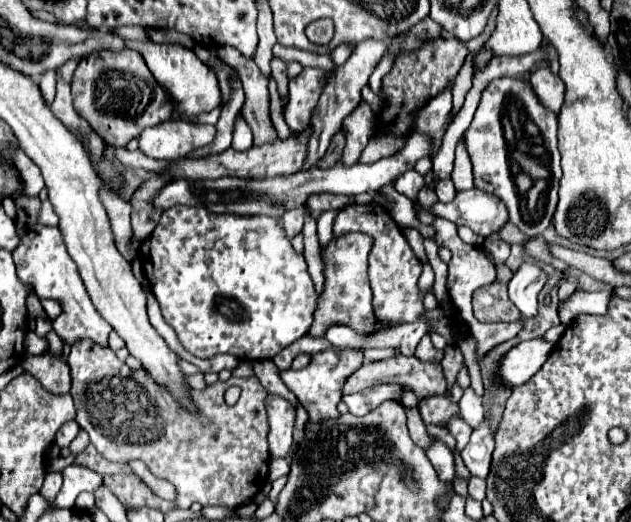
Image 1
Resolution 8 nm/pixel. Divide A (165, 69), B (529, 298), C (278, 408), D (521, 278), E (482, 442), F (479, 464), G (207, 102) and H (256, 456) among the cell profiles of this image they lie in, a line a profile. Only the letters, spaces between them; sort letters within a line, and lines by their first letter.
A G
B D
C
E F
H

